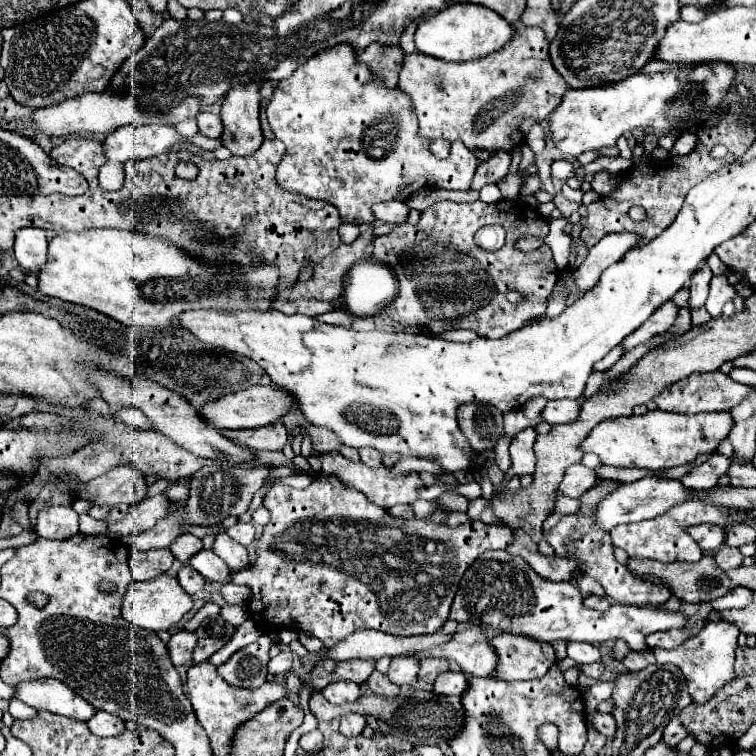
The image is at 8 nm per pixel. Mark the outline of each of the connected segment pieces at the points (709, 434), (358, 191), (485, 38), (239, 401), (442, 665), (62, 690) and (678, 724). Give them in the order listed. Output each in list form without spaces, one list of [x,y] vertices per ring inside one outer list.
[[[648,411],[642,417],[618,417],[598,423],[584,439],[582,451],[596,453],[604,465],[610,467],[640,467],[640,469],[668,469],[676,465],[694,463],[702,455],[710,455],[728,437],[734,427],[730,413],[710,415],[678,415],[672,411]]]
[[[342,45],[342,47],[334,47],[334,51],[322,51],[322,55],[314,55],[308,59],[308,63],[304,63],[302,67],[298,67],[298,71],[292,73],[292,77],[288,79],[282,79],[276,87],[274,87],[274,95],[270,97],[268,101],[268,107],[266,107],[266,115],[268,115],[268,123],[270,123],[270,129],[272,133],[286,145],[286,155],[282,157],[280,165],[278,165],[278,171],[276,171],[276,183],[280,189],[288,191],[288,193],[298,193],[298,195],[304,195],[304,197],[310,197],[310,199],[322,199],[322,201],[328,201],[332,203],[334,207],[338,207],[340,211],[340,217],[344,223],[352,223],[352,225],[362,225],[362,223],[376,223],[376,217],[372,213],[372,205],[376,203],[382,203],[382,201],[406,201],[412,193],[424,189],[424,187],[440,187],[440,189],[448,189],[448,191],[468,191],[470,189],[470,183],[472,183],[472,177],[474,177],[474,171],[478,167],[478,161],[476,157],[462,145],[462,143],[454,143],[452,149],[450,149],[450,155],[446,159],[436,159],[432,153],[430,153],[430,141],[420,137],[418,135],[418,119],[414,115],[414,111],[410,111],[410,99],[406,99],[406,95],[402,95],[396,89],[388,89],[382,81],[376,81],[368,67],[364,63],[358,63],[356,61],[356,55],[354,51],[350,51],[350,47]]]
[[[452,3],[438,11],[434,17],[424,19],[416,31],[416,49],[424,55],[432,55],[442,61],[468,61],[480,59],[504,47],[516,33],[516,27],[502,19],[496,11],[472,3]]]
[[[254,385],[252,389],[244,389],[238,393],[224,395],[220,399],[204,403],[200,409],[202,419],[206,421],[208,427],[214,429],[248,429],[248,427],[258,427],[266,423],[274,423],[280,415],[284,415],[294,403],[290,403],[290,397],[284,395],[284,391],[278,391],[274,385]]]
[[[424,657],[420,659],[420,675],[418,679],[426,683],[434,683],[440,673],[448,671],[448,659],[442,657]]]
[[[36,679],[32,683],[20,683],[16,687],[16,699],[38,711],[50,711],[54,715],[64,715],[78,721],[90,721],[98,711],[58,679]]]
[[[674,717],[670,723],[668,723],[668,727],[664,729],[664,741],[666,743],[670,743],[670,745],[678,745],[682,739],[686,739],[690,735],[690,731],[682,725],[682,721],[678,719],[678,717]]]

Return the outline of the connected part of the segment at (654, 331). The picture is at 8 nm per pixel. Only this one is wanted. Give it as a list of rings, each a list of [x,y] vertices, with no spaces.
[[[674,301],[658,307],[658,311],[654,311],[654,315],[650,315],[650,319],[638,331],[634,331],[634,335],[628,335],[626,343],[622,343],[626,347],[626,351],[630,351],[632,347],[644,343],[646,339],[650,339],[654,335],[660,335],[660,333],[668,331],[676,321],[678,311],[680,311],[680,307]]]

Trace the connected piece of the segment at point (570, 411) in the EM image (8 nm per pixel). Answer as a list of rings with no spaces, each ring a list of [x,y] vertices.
[[[560,399],[560,401],[548,401],[548,405],[542,411],[542,419],[550,425],[560,423],[572,423],[580,415],[580,403],[574,399]]]

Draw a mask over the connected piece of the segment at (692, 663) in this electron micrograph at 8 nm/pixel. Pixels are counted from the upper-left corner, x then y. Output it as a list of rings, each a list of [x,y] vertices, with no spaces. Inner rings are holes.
[[[716,621],[716,623],[706,623],[704,629],[690,637],[686,643],[682,643],[676,649],[646,649],[646,651],[630,651],[620,663],[624,665],[626,671],[640,671],[646,669],[648,665],[658,665],[658,663],[672,663],[680,667],[688,693],[692,703],[704,705],[720,687],[724,687],[728,681],[734,679],[734,651],[736,651],[736,641],[738,641],[738,627],[734,627],[728,621]]]

